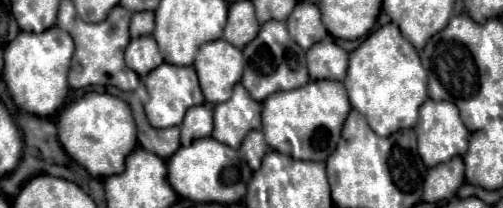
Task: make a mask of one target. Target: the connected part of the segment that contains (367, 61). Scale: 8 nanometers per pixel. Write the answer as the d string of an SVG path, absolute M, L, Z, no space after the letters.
M388 23L370 33L366 41L350 53L344 87L352 107L368 119L372 131L380 137L388 137L400 129L410 129L416 125L418 111L428 99L426 81L428 73L424 71L416 49L400 35L396 23Z

